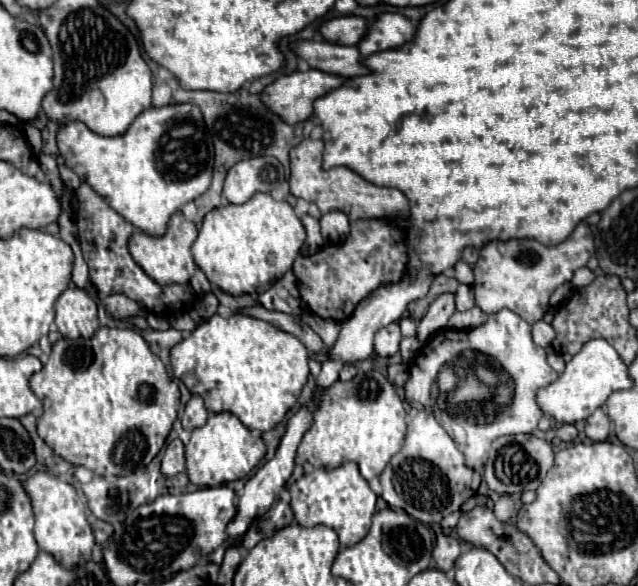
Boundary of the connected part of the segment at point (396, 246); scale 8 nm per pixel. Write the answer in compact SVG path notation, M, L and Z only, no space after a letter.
M360 219L350 223L350 235L344 245L326 245L318 253L302 257L298 255L292 271L300 281L300 297L304 305L310 307L312 313L316 313L322 319L348 319L354 311L354 307L374 289L386 283L396 283L402 279L406 271L406 245L404 245L404 233L396 229L386 219Z

